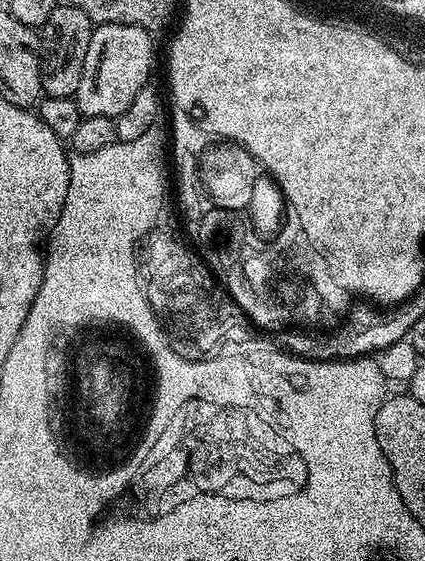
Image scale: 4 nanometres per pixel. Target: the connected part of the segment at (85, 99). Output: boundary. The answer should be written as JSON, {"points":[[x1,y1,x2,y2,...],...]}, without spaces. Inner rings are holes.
{"points":[[99,24,94,29,84,54,78,109,83,116,117,117,128,110,132,98,151,83,150,71,154,68,154,40,151,29,135,24]]}

